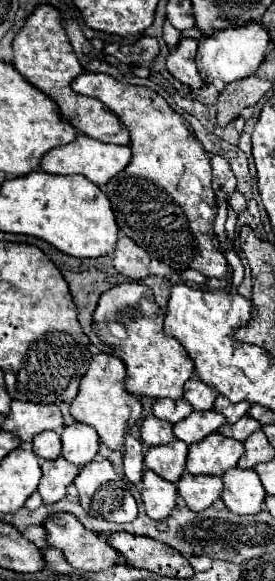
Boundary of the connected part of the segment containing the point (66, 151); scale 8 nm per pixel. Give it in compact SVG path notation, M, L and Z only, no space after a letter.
M78 134L74 142L66 144L66 146L58 146L54 150L50 150L42 162L40 168L48 174L82 174L88 180L92 180L98 186L108 184L118 172L122 172L122 168L126 168L126 164L130 164L130 156L132 150L128 146L116 146L116 144L104 144L98 142L94 138L88 138L86 134Z

